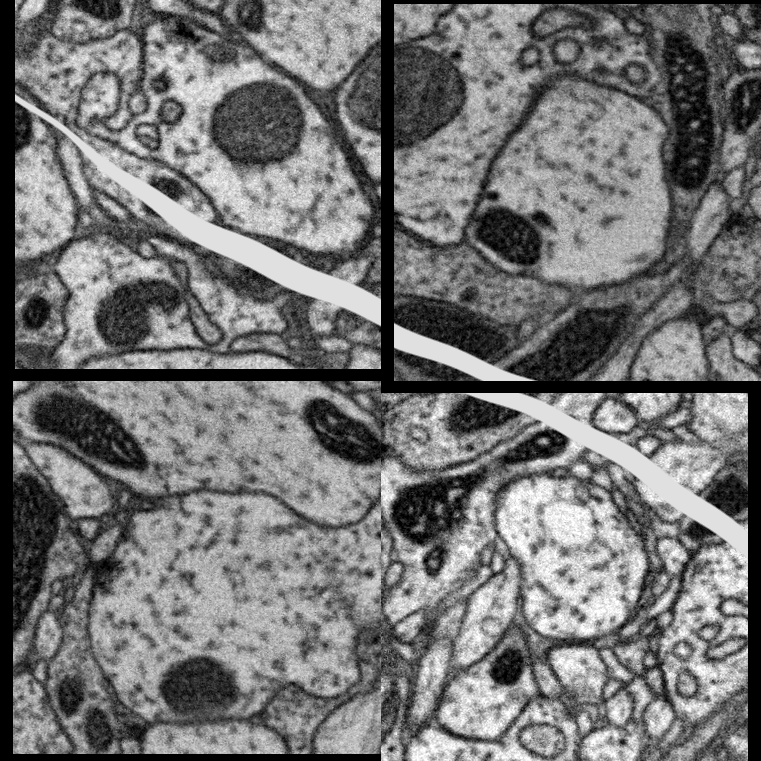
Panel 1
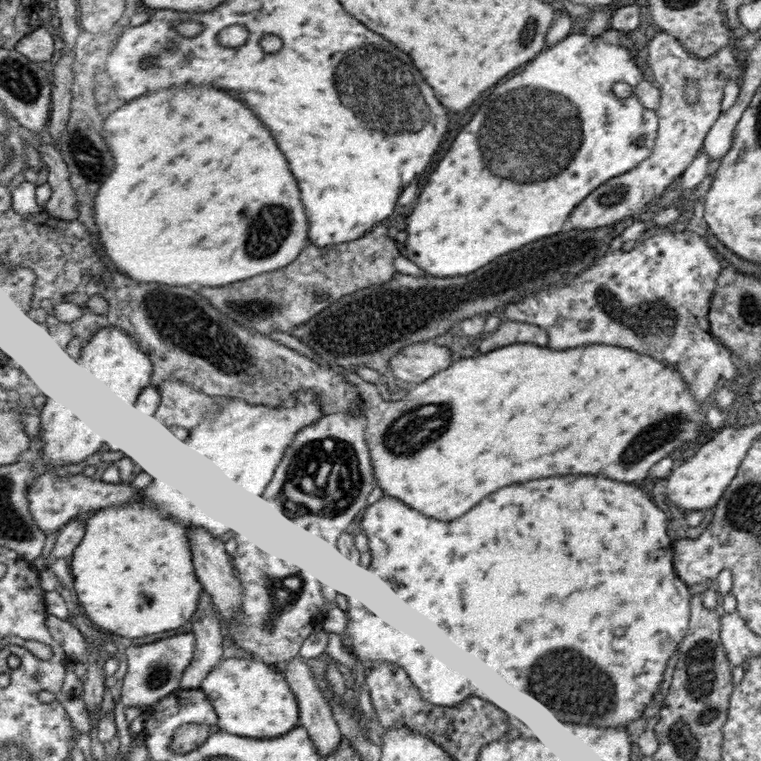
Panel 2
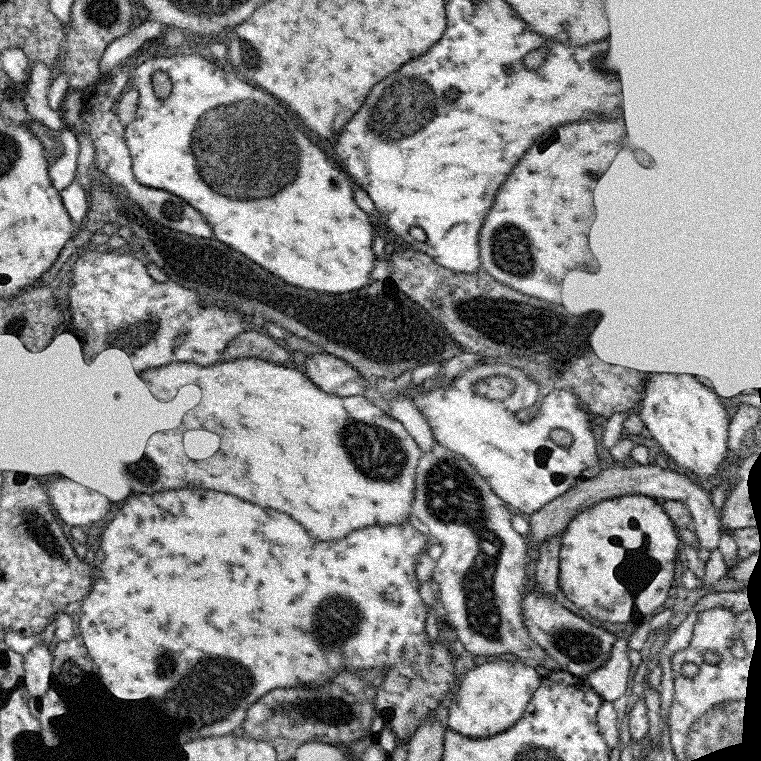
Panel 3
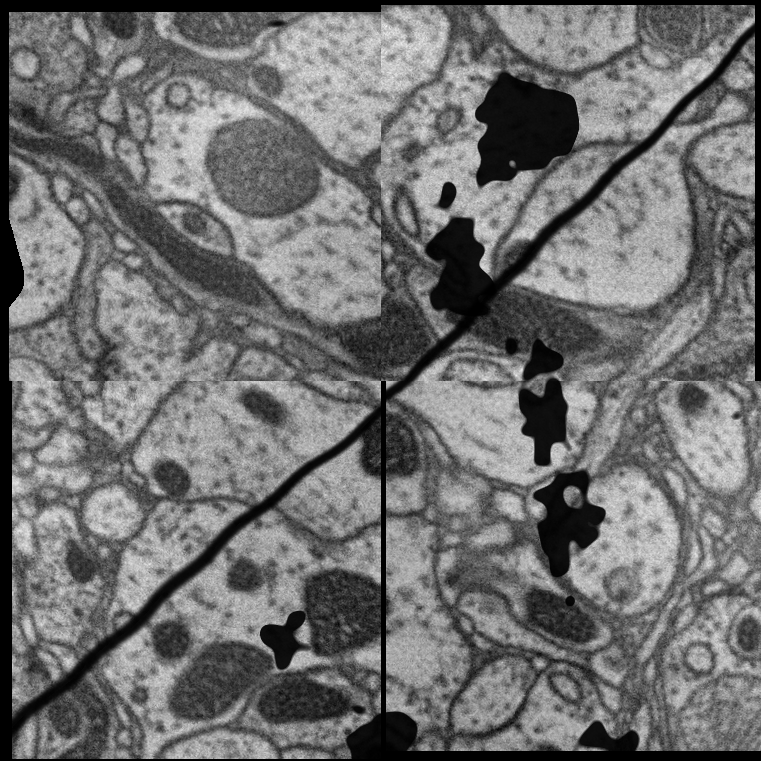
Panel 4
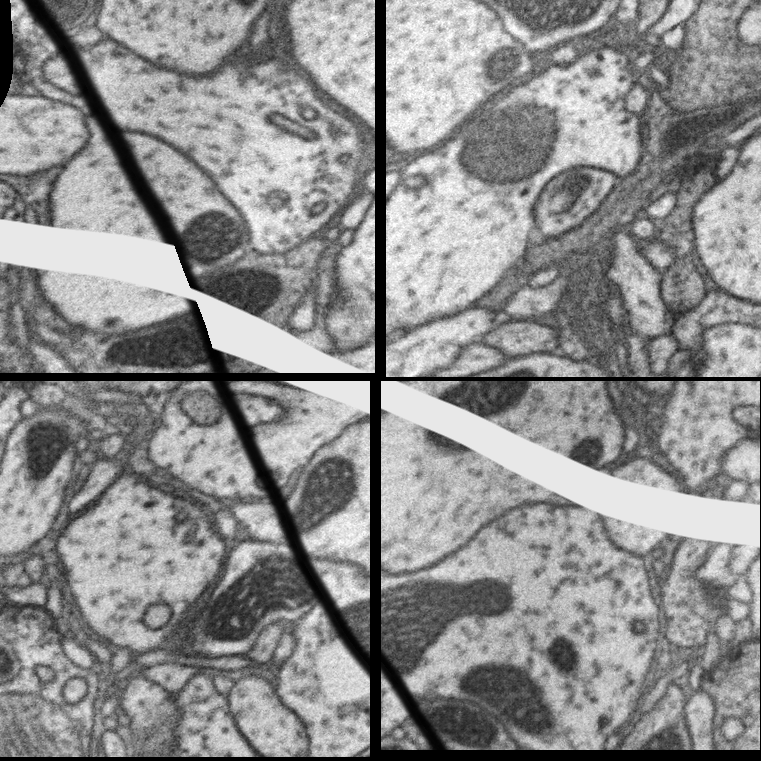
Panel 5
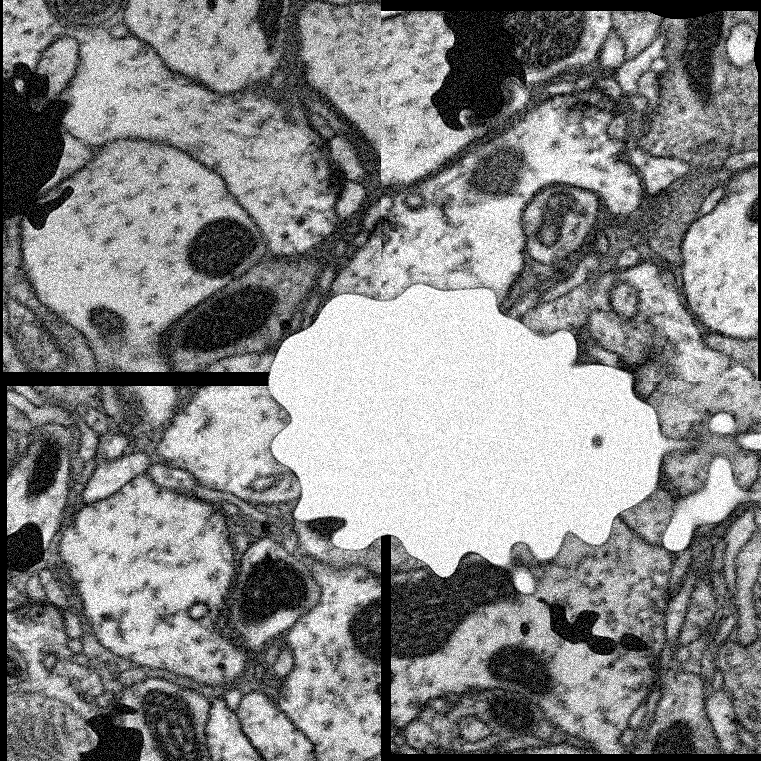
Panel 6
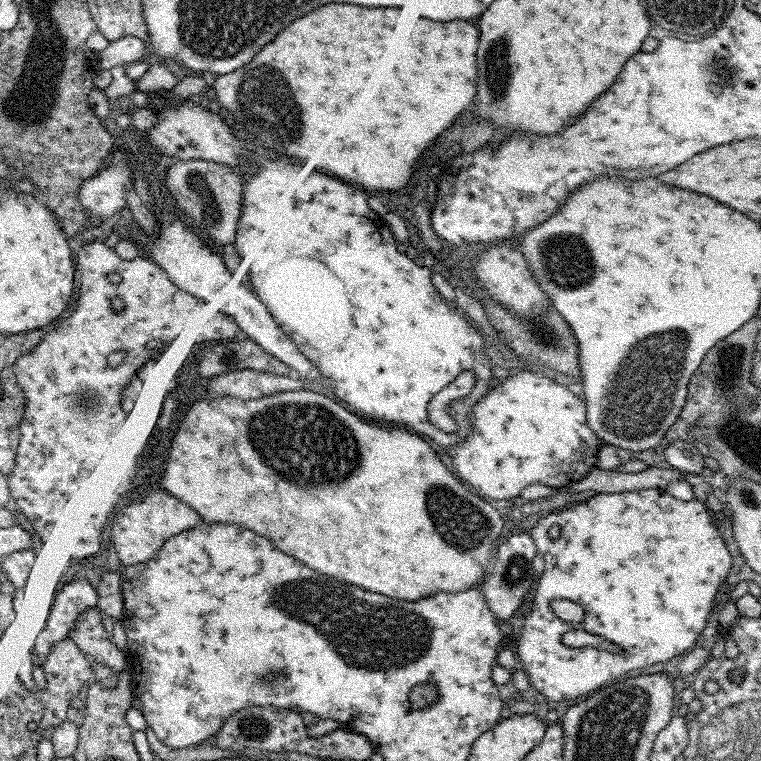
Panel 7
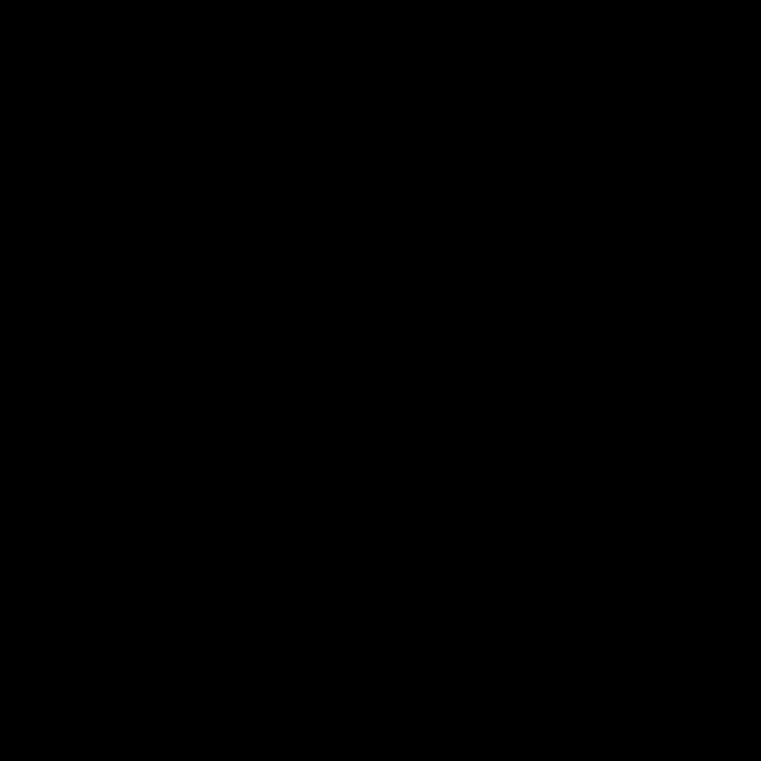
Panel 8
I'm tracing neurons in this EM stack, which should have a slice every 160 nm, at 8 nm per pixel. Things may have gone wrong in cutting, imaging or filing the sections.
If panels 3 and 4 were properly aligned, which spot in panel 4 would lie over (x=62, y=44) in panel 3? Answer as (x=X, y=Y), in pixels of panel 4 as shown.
(x=73, y=58)

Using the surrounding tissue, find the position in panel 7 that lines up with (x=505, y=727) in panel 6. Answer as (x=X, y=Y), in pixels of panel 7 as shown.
(x=273, y=739)

